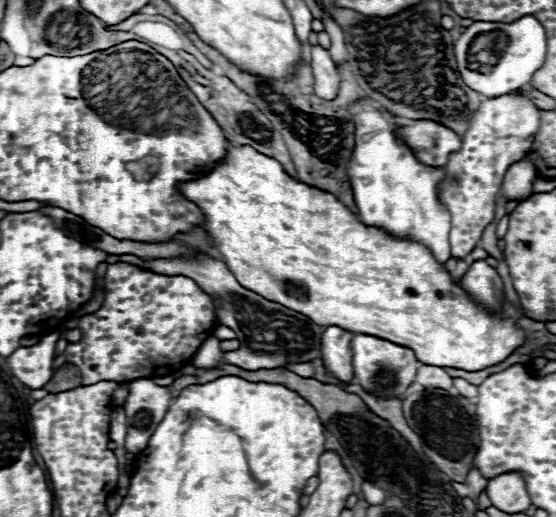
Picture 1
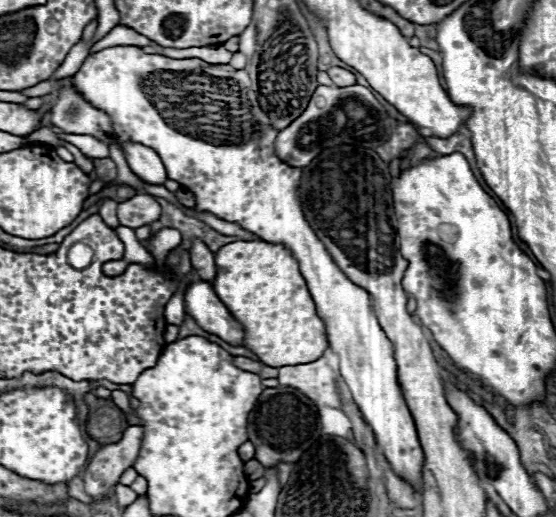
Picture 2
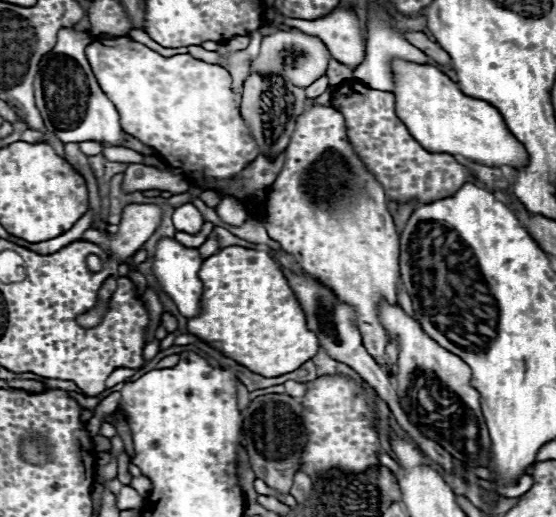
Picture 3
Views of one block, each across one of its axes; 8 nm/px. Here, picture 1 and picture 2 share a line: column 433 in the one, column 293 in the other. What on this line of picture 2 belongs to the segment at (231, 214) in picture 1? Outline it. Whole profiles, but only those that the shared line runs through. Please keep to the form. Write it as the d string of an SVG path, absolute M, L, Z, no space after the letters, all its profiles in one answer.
M238 240L226 244L216 252L216 268L216 280L212 284L214 292L244 326L244 346L250 348L260 358L260 362L272 368L296 366L296 362L314 362L324 354L328 348L324 320L316 312L296 258L284 244L272 244L264 240Z

